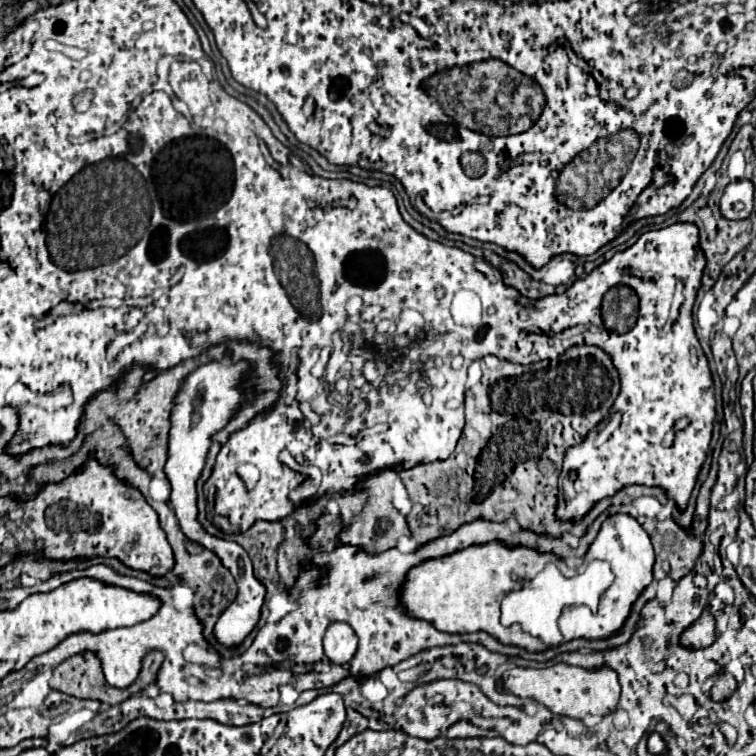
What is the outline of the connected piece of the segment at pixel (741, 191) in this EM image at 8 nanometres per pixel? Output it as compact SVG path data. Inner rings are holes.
M740 179L740 181L732 181L726 189L724 189L724 211L730 219L740 219L740 215L744 215L744 211L752 211L752 195L754 195L754 185L748 179ZM734 203L744 203L742 211L734 209Z

